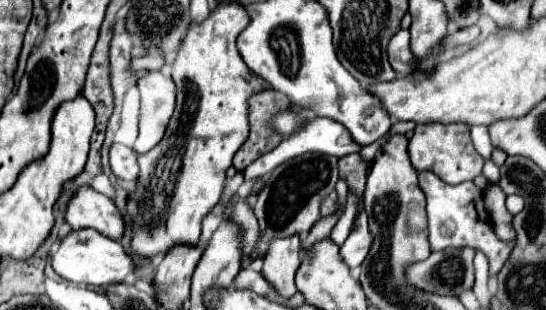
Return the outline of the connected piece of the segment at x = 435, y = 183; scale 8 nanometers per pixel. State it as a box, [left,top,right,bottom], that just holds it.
[419,171,513,277]

